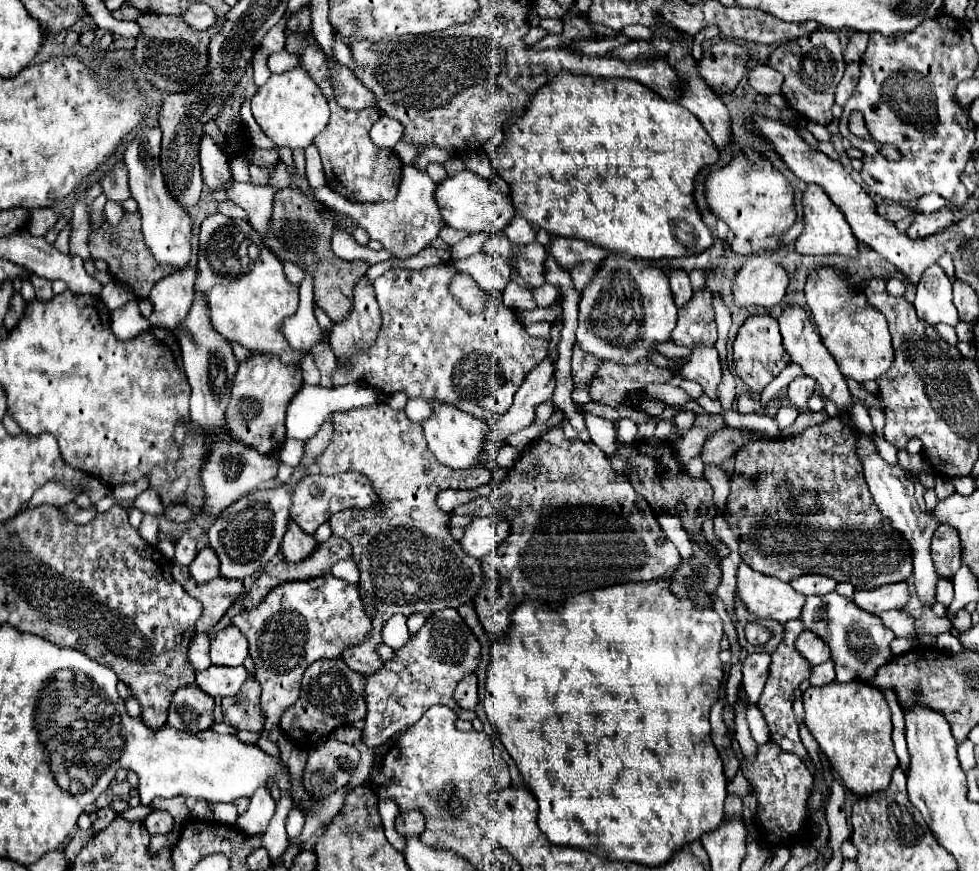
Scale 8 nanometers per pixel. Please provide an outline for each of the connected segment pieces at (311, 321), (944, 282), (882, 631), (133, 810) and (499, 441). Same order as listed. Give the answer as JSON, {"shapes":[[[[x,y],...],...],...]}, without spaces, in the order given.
{"shapes":[[[[305,273],[305,281],[299,287],[299,295],[299,309],[295,315],[283,321],[281,333],[293,351],[309,353],[317,343],[325,341],[327,337],[327,331],[319,327],[313,315],[313,283],[309,281],[309,273]]],[[[931,265],[923,271],[917,295],[913,301],[917,317],[929,325],[957,325],[959,315],[951,301],[951,279],[939,265]]],[[[837,591],[827,595],[809,595],[801,621],[805,629],[817,633],[831,647],[831,657],[835,659],[837,671],[835,679],[869,681],[877,673],[877,667],[893,659],[893,653],[889,651],[889,643],[895,639],[893,631],[885,627],[877,615],[861,611],[851,599],[839,595]]],[[[137,805],[137,807],[129,807],[129,809],[125,809],[123,813],[117,813],[117,815],[119,815],[121,819],[129,819],[129,821],[143,821],[151,811],[153,811],[153,807]]],[[[547,357],[543,363],[539,363],[539,367],[535,367],[533,373],[527,375],[527,379],[525,379],[525,383],[521,385],[521,389],[517,391],[517,397],[515,397],[513,405],[509,407],[509,411],[503,413],[503,415],[495,415],[495,417],[491,417],[491,419],[487,421],[487,423],[489,423],[489,439],[485,441],[485,459],[483,459],[485,463],[497,459],[499,449],[507,445],[507,439],[509,439],[513,433],[517,433],[517,431],[529,427],[529,425],[535,421],[535,407],[537,407],[539,403],[551,399],[551,397],[553,397],[553,389],[555,389],[553,363],[551,363],[551,359]]]]}

